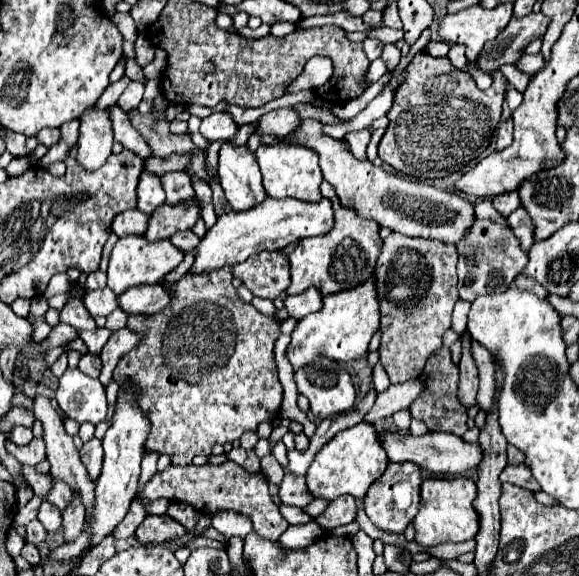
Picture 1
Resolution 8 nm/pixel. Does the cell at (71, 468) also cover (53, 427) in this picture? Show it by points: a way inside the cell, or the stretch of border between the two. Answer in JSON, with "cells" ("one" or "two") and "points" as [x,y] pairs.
{"cells":"one","points":[[65,464]]}

